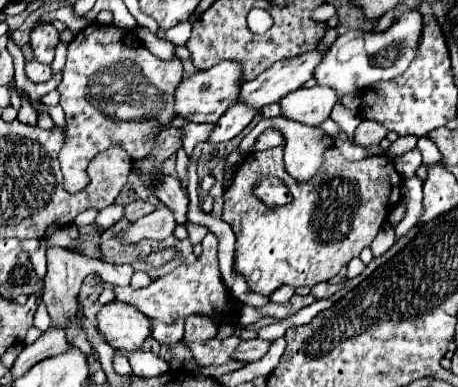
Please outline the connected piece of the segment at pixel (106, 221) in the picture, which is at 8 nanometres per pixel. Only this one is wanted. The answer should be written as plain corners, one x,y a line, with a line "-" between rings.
110,205
106,209
100,210
100,215
96,218
96,224
104,229
110,228
116,221
120,221
124,217
124,205

